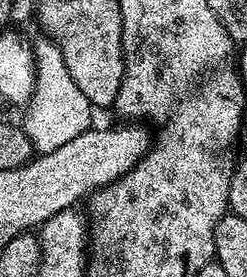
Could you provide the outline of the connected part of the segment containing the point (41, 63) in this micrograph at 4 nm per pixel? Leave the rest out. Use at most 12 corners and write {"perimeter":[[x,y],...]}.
{"perimeter":[[29,34],[34,96],[24,130],[38,153],[91,128],[64,55]]}

